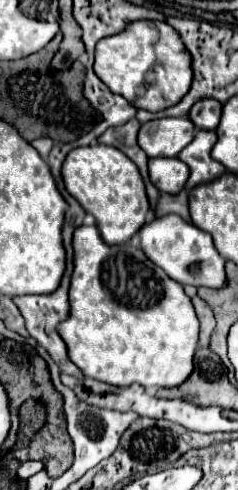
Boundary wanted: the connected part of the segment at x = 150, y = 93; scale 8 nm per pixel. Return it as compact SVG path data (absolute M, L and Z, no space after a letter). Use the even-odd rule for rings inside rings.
M135 20L127 24L121 34L113 34L99 40L95 48L93 70L113 94L121 94L129 104L149 112L159 112L177 104L187 94L193 78L191 58L179 34L175 34L175 30L165 22L149 20ZM161 72L167 76L167 86L163 92L161 80L165 76Z

